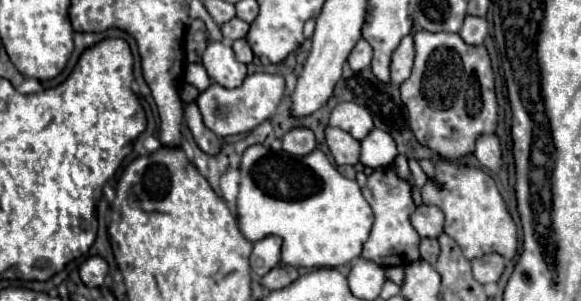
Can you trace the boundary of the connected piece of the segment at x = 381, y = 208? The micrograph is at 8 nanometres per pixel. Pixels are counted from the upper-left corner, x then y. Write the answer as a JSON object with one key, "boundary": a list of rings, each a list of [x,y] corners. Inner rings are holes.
{"boundary":[[[377,167],[373,173],[367,177],[367,183],[363,187],[363,197],[371,205],[375,213],[375,221],[369,233],[369,239],[365,241],[361,257],[375,261],[381,267],[395,267],[395,265],[409,265],[419,259],[419,241],[421,237],[413,229],[409,217],[415,209],[413,197],[413,183],[397,177],[393,173],[393,167]]]}

